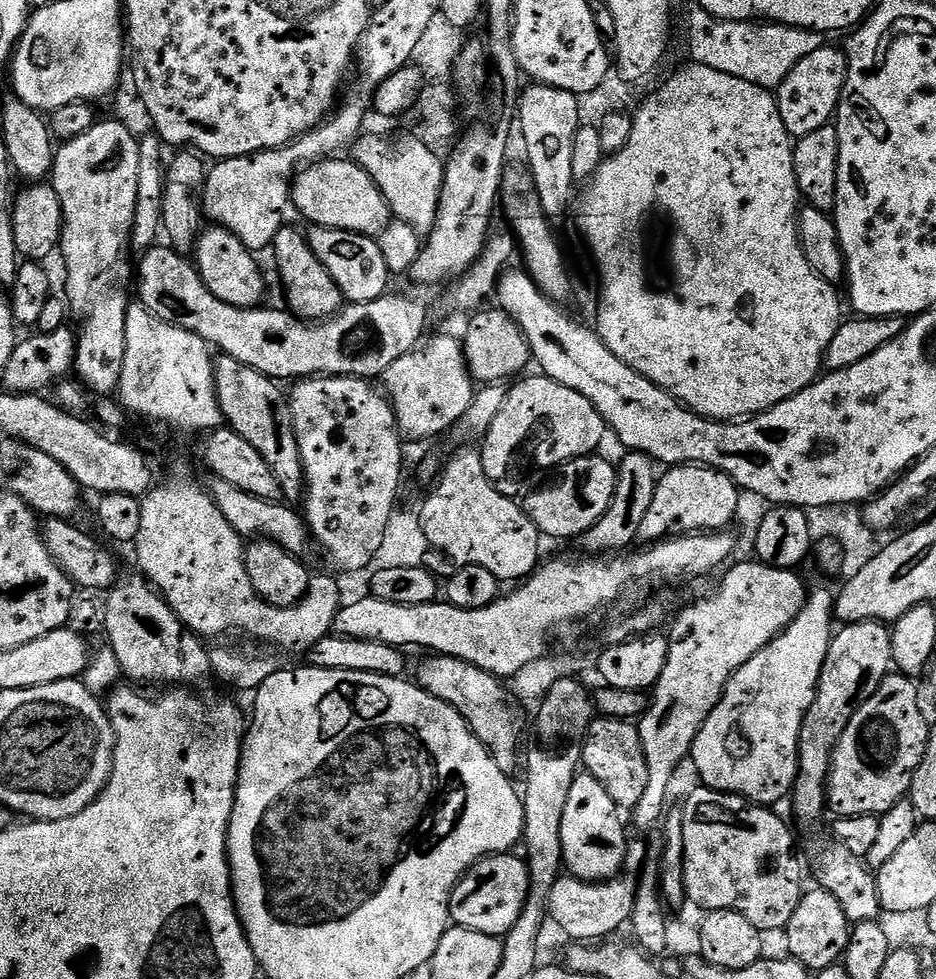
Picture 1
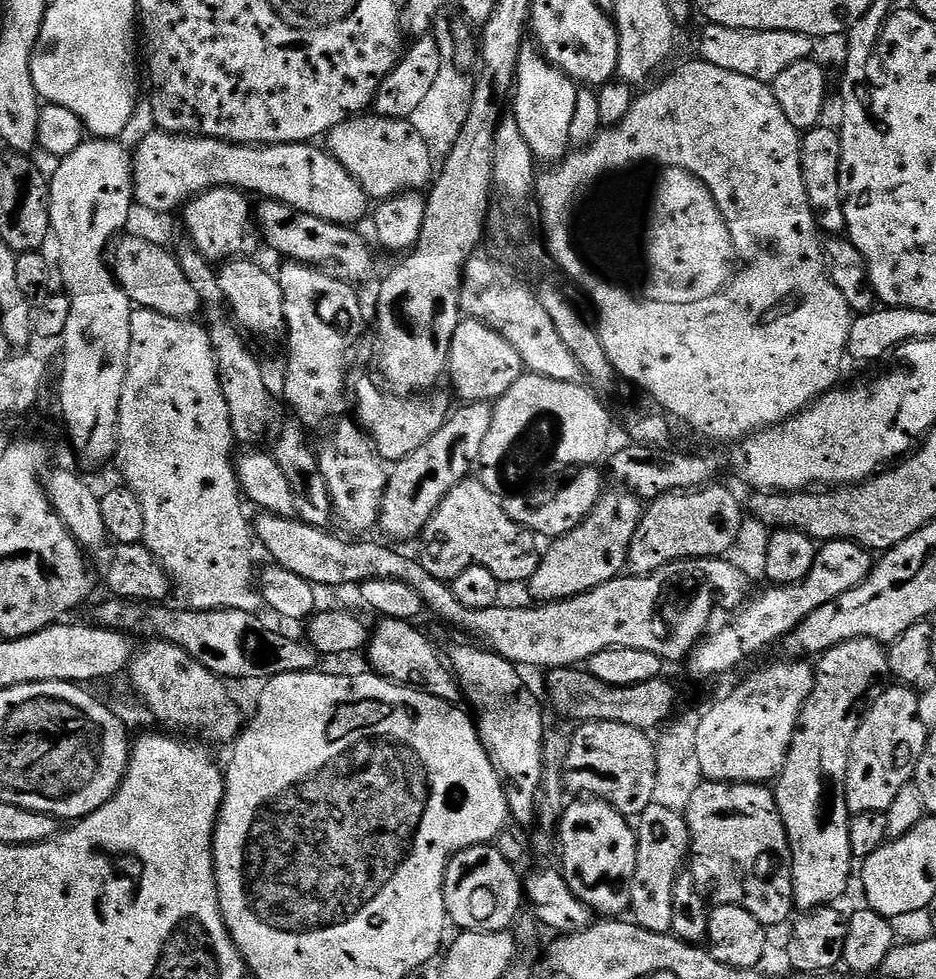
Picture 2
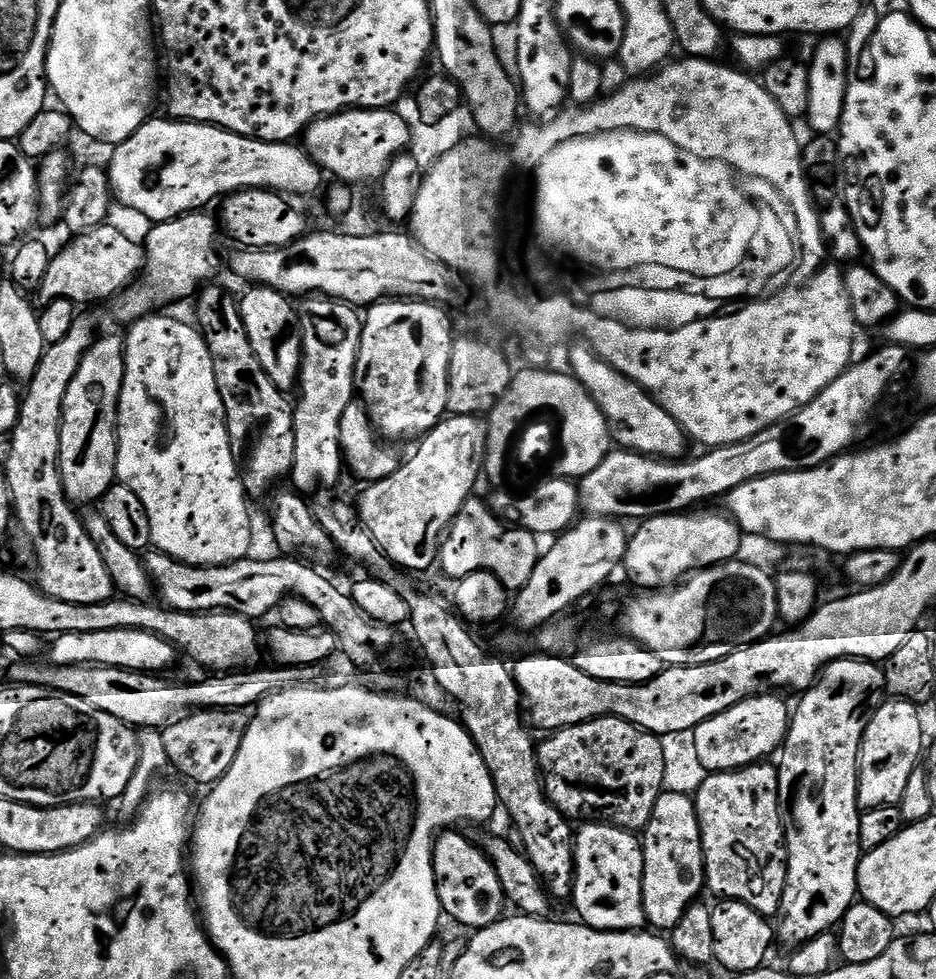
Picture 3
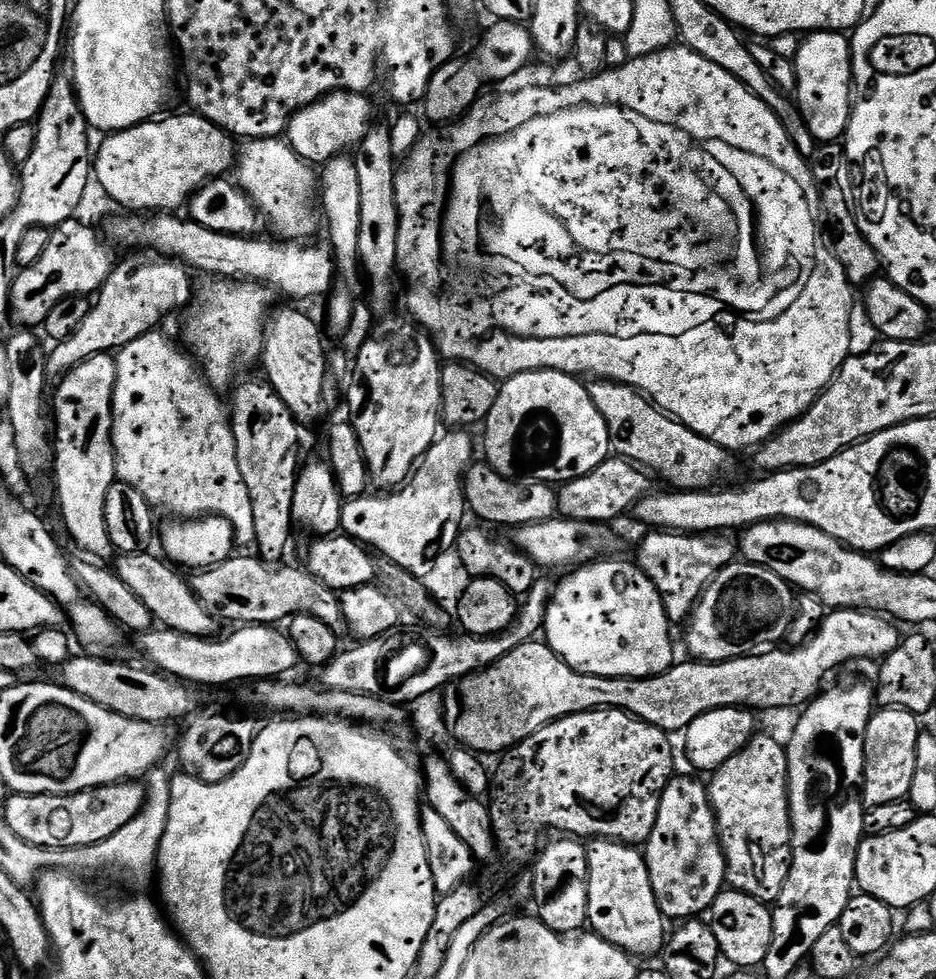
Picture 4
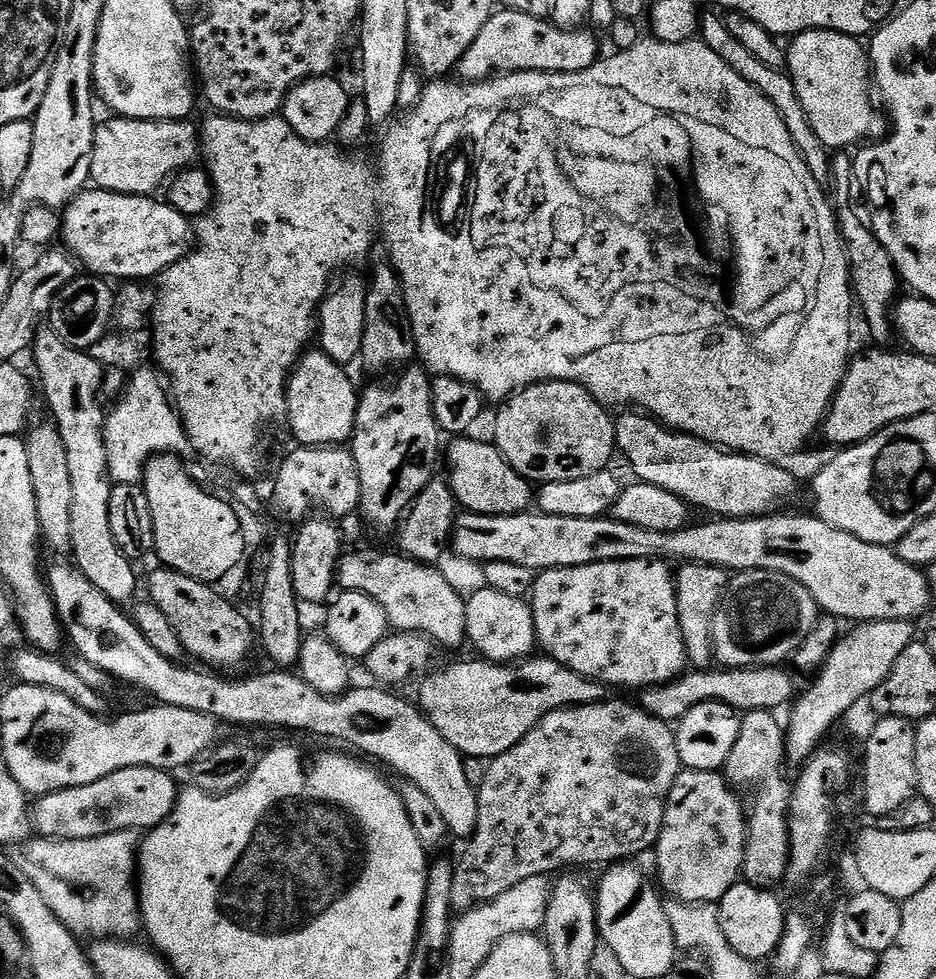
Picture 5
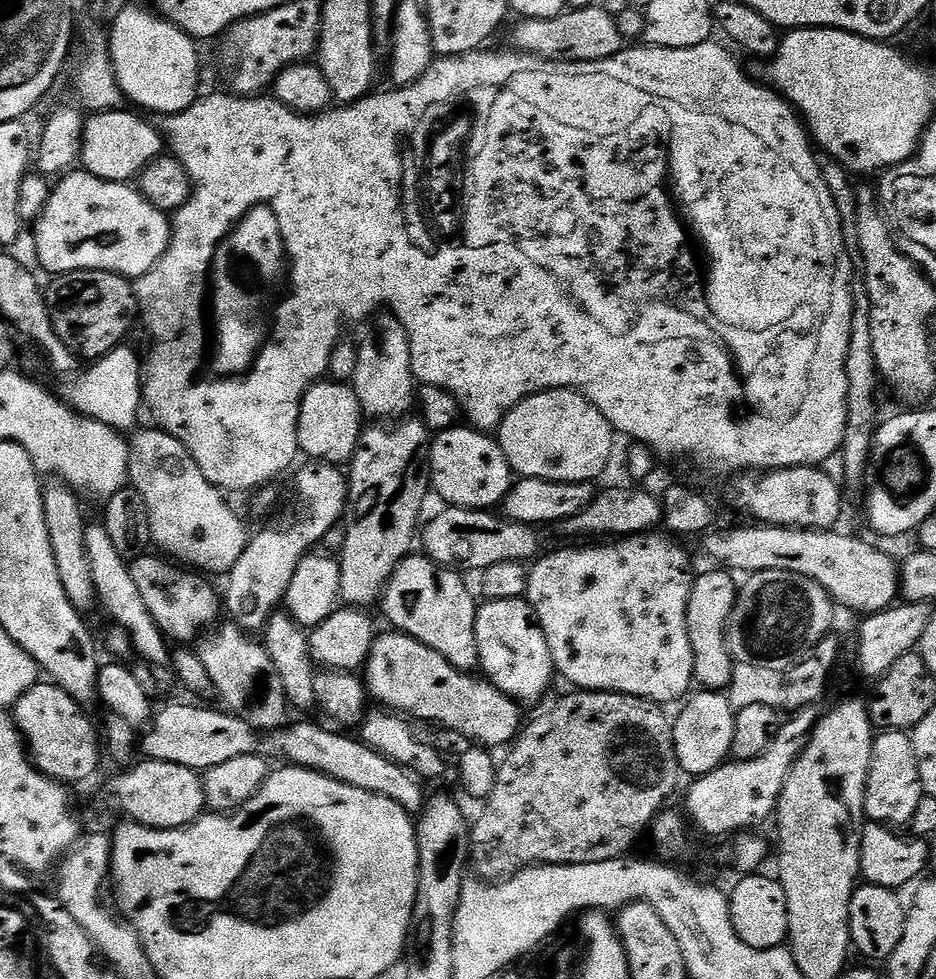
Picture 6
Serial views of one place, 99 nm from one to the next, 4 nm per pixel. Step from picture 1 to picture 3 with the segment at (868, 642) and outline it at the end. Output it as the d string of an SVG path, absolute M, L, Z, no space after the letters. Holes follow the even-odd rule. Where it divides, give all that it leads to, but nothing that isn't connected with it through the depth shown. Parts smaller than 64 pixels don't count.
M835 660L832 664L827 664L824 671L816 677L816 683L807 689L799 697L800 705L795 705L790 716L788 735L784 738L784 743L779 749L778 767L780 770L780 815L784 821L784 845L788 847L788 873L786 874L786 886L782 894L780 911L774 917L774 936L788 947L788 950L800 948L810 938L816 938L823 932L831 932L844 919L844 915L850 911L853 904L858 900L858 889L856 879L860 869L860 857L862 849L858 838L858 826L860 825L861 806L858 802L858 778L860 777L860 747L864 731L874 709L885 699L886 689L884 686L884 669L879 663L870 660Z

